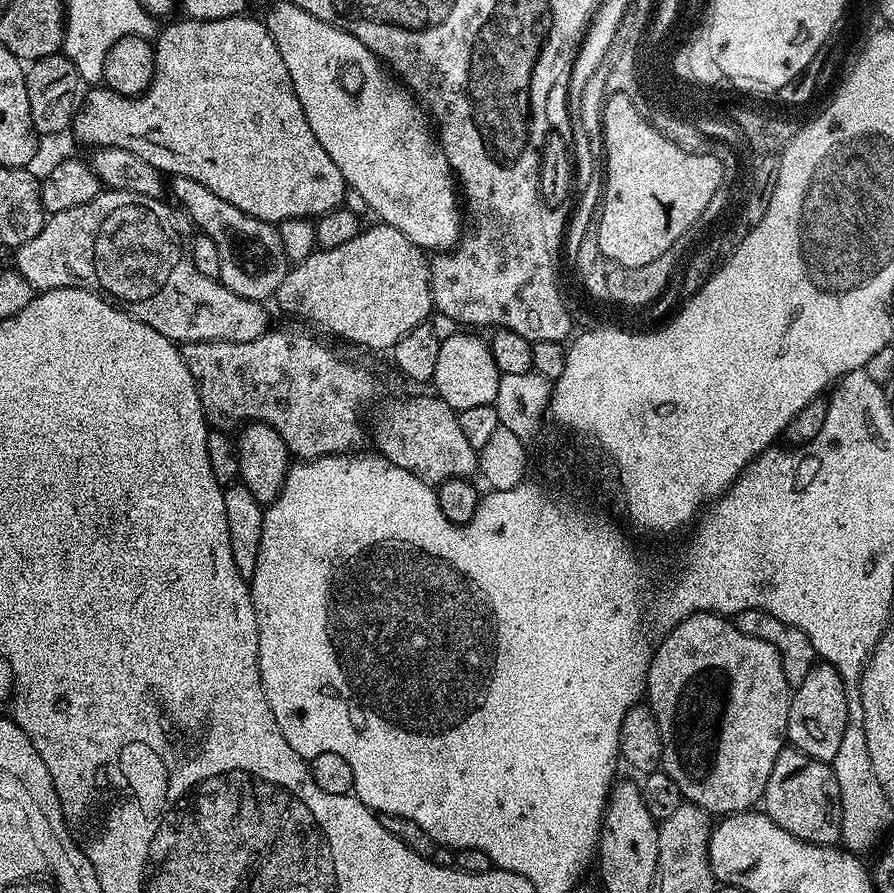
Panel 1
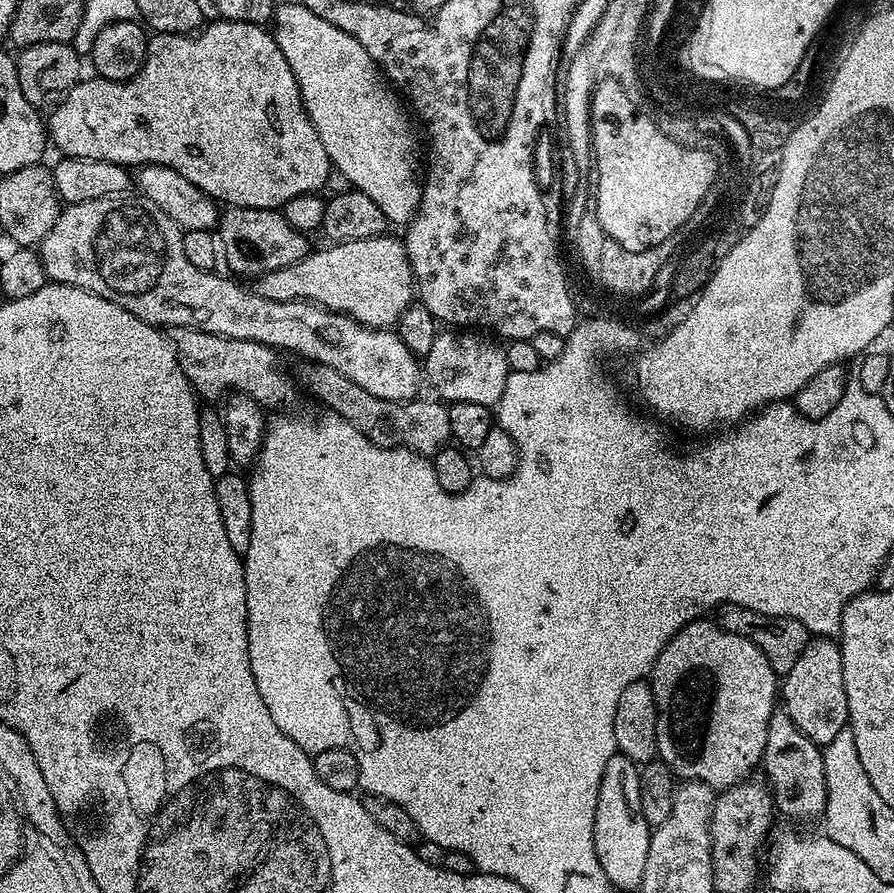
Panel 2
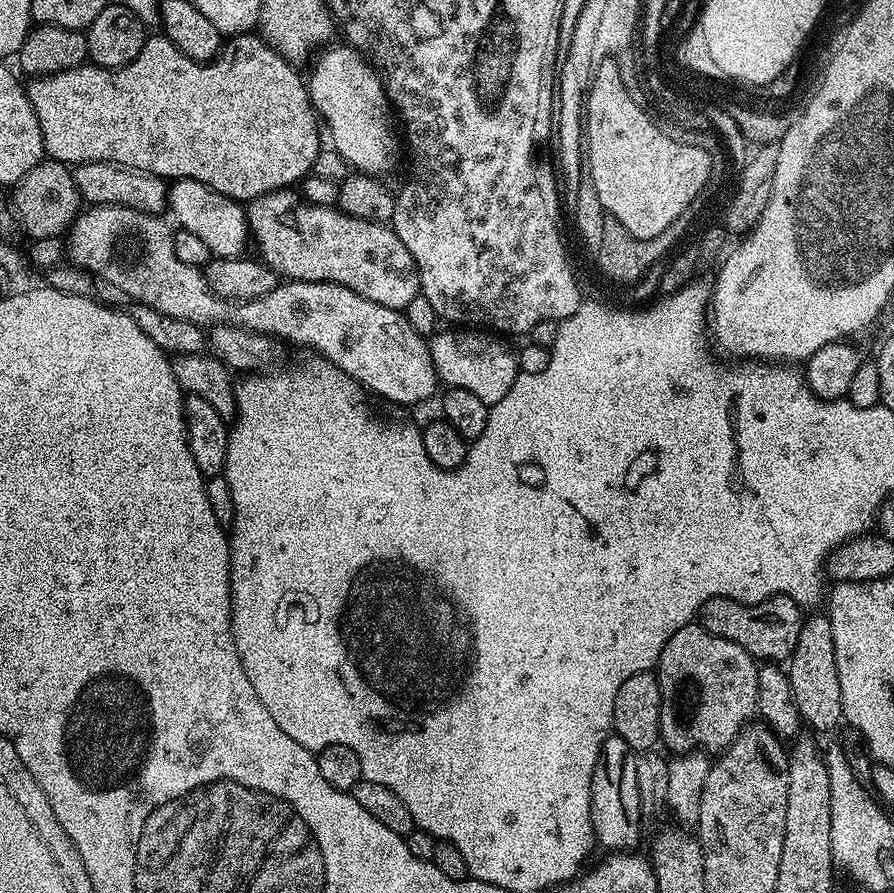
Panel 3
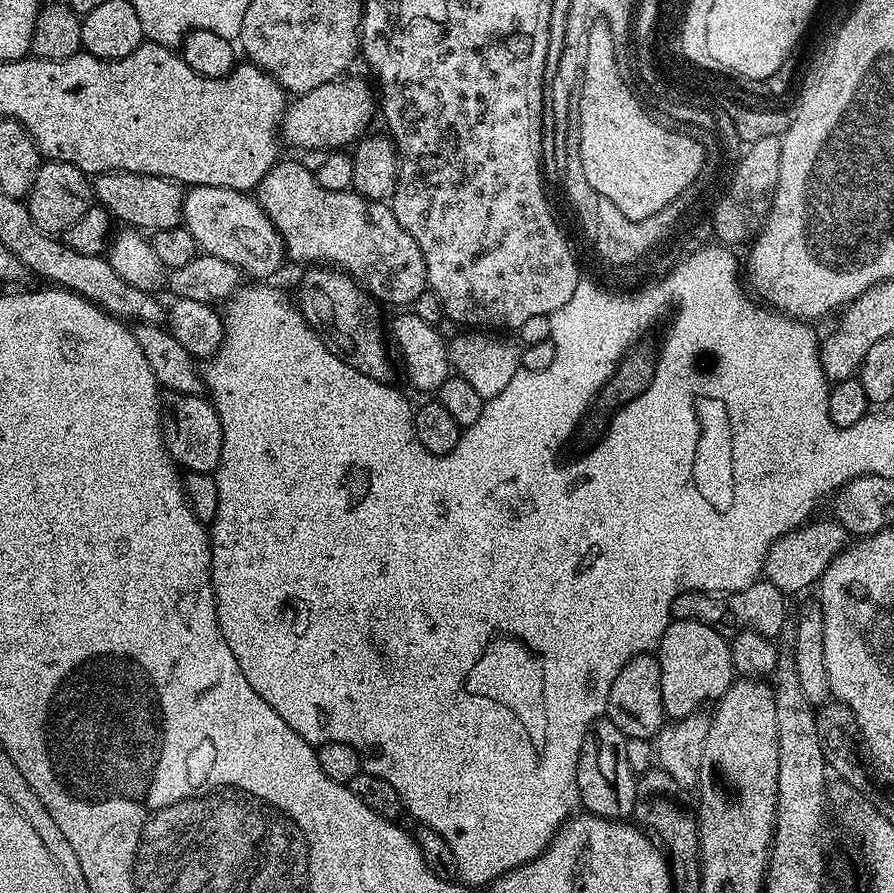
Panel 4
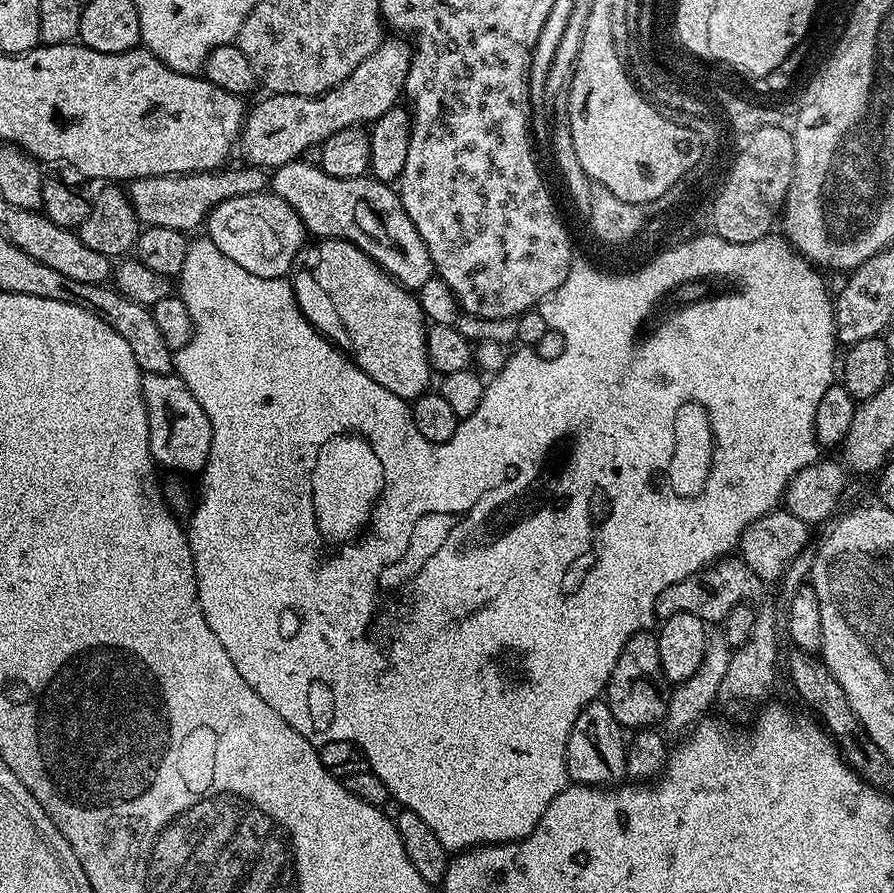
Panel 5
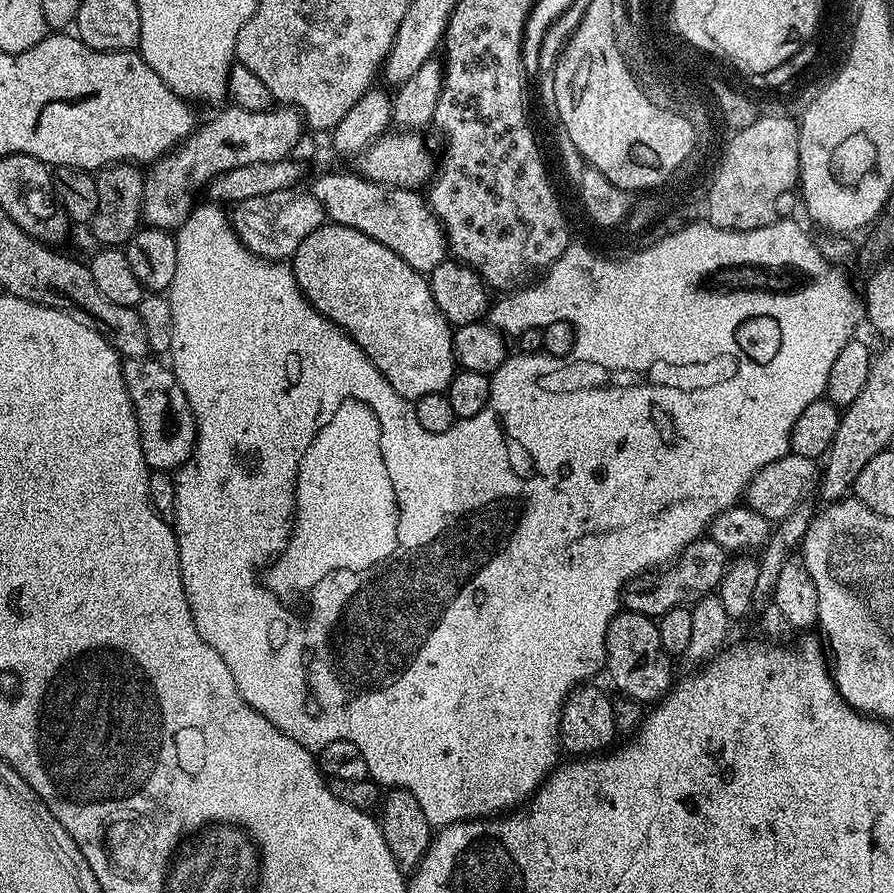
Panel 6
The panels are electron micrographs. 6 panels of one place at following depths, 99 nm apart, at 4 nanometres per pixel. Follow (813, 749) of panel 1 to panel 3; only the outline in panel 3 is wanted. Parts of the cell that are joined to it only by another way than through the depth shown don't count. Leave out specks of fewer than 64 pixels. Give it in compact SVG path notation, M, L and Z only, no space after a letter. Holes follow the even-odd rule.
M827 615L808 616L798 633L798 646L787 661L786 671L790 690L794 690L794 702L798 702L801 721L813 728L811 731L828 732L836 723L841 723L842 690L838 686L838 666L834 662L834 630L830 630Z

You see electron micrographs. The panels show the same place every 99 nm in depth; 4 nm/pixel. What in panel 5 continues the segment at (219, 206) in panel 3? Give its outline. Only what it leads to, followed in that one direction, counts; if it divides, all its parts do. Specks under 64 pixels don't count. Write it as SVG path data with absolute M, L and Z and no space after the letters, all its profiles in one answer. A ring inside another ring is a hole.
M268 190L230 198L214 206L206 221L207 228L207 239L212 240L230 262L238 262L242 270L258 274L258 278L287 277L296 255L306 243L306 229L298 214L285 200Z

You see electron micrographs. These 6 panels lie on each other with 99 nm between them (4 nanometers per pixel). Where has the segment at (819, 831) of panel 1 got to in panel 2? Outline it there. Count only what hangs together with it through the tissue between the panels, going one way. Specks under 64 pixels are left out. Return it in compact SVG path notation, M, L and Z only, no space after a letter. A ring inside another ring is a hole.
M783 710L773 712L770 718L770 730L766 736L766 750L762 769L768 777L766 783L776 802L776 809L781 817L789 816L792 820L812 820L823 817L827 806L827 784L824 773L824 753L821 745L810 742L798 726Z

